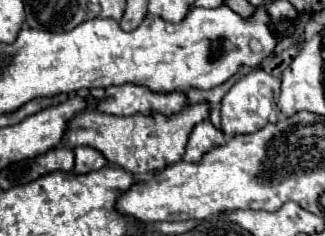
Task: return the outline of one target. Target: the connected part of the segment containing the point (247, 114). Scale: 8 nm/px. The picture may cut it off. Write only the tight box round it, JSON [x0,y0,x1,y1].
[221,69,281,137]

